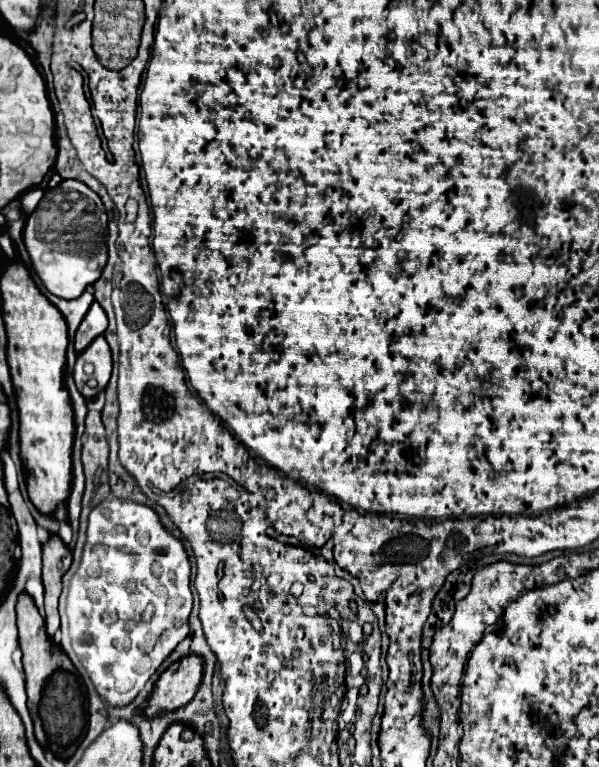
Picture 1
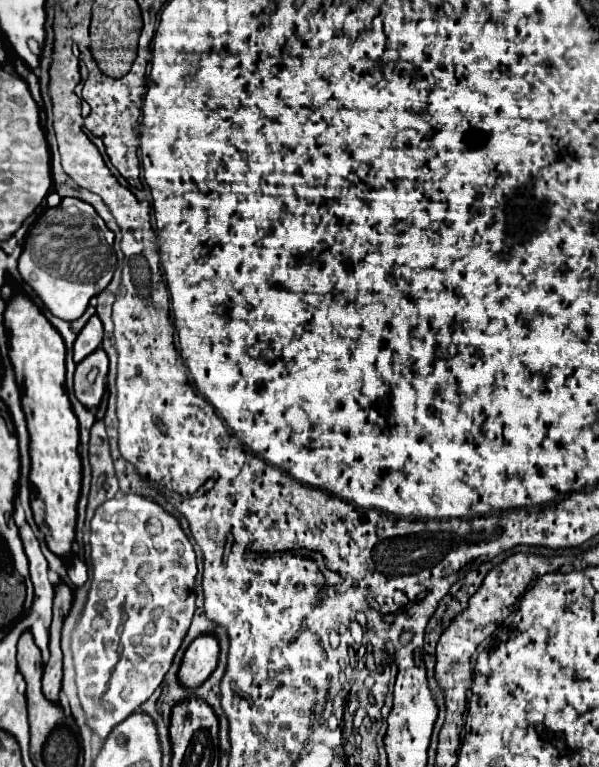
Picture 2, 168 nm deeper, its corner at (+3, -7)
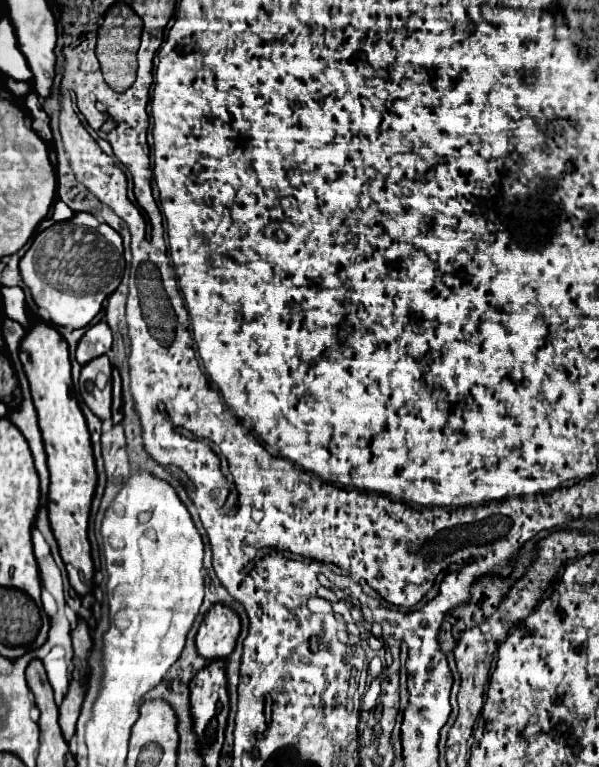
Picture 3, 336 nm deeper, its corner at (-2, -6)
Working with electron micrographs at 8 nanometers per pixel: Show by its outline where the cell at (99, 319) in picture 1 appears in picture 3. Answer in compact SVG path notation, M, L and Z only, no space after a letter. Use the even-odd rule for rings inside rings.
M101 320L99 324L91 326L85 336L81 338L79 346L77 346L77 362L83 366L89 360L107 354L111 348L111 330L109 326Z

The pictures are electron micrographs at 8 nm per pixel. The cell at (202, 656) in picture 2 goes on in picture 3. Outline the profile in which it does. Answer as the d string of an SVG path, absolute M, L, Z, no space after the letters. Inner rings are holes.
M223 604L211 606L197 632L197 650L205 660L227 658L241 630L239 614Z

